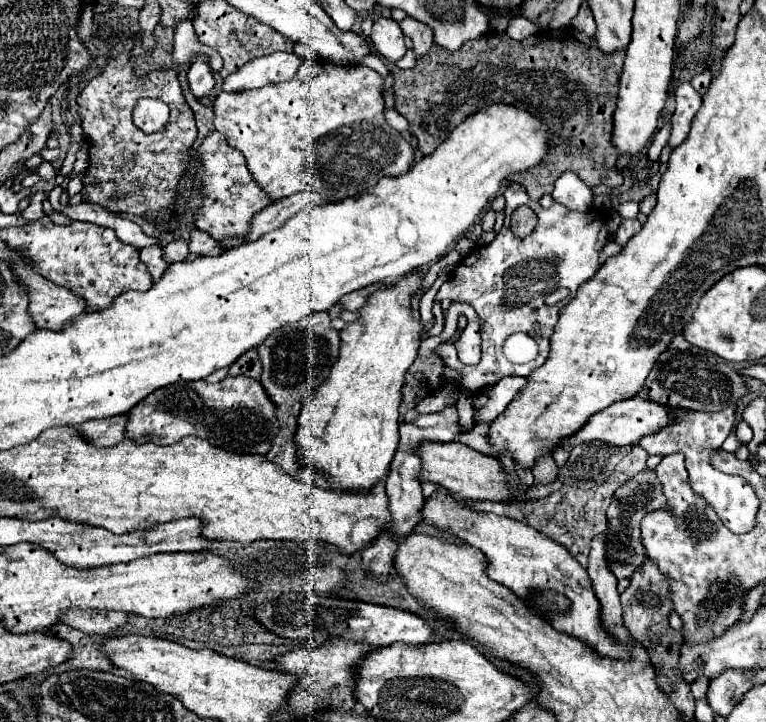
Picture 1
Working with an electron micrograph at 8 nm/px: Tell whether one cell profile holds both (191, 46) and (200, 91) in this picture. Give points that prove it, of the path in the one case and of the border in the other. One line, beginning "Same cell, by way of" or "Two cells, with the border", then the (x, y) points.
Two cells, with the border (190, 63), (193, 57), (203, 56), (208, 60), (208, 64), (210, 65), (212, 73)

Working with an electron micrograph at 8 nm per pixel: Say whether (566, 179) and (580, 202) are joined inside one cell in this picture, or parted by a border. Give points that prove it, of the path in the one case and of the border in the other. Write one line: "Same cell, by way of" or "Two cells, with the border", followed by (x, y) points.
Same cell, by way of (579, 189)

